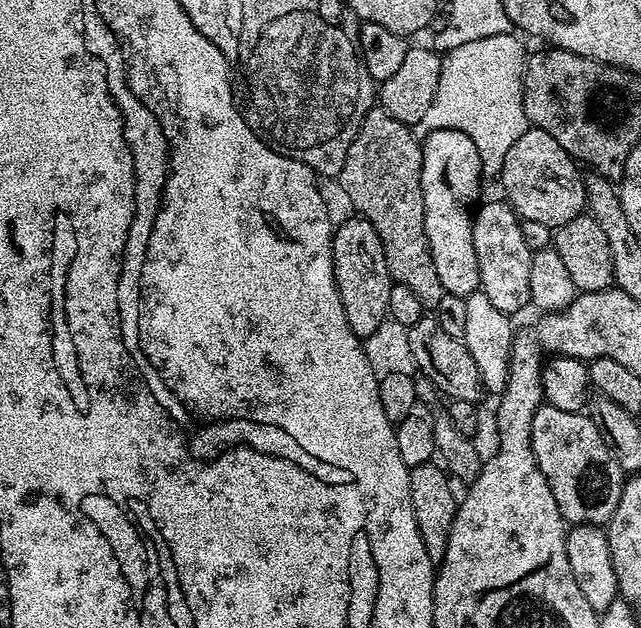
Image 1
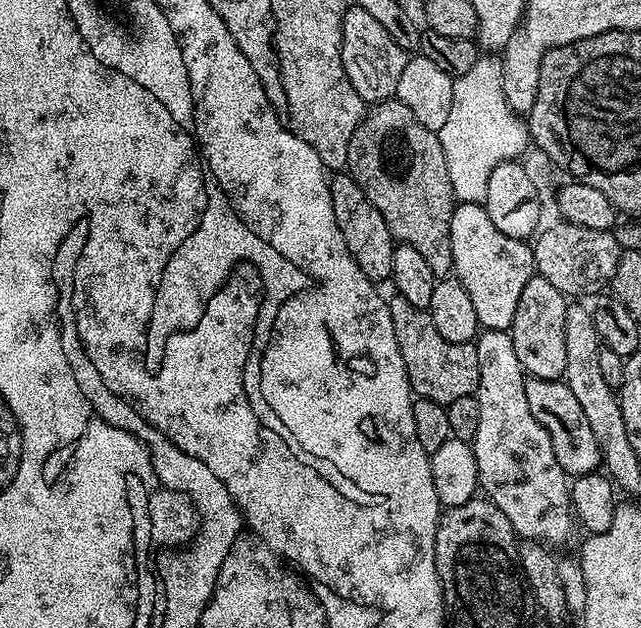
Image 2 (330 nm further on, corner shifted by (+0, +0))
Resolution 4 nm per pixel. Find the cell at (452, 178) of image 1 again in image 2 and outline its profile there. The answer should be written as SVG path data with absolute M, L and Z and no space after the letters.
M457 203L450 218L450 246L452 272L455 279L466 286L481 329L509 331L514 322L514 310L518 310L518 298L522 298L522 286L526 286L536 272L532 244L502 234L502 230L490 222L483 204Z

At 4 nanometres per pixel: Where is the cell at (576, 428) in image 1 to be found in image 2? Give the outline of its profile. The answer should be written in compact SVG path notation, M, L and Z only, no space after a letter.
M526 379L526 403L530 406L530 414L542 422L546 434L550 434L550 446L554 446L554 458L558 458L558 466L575 478L582 474L590 474L601 467L600 447L590 430L590 422L582 410L578 398L568 389L563 379L533 380Z

